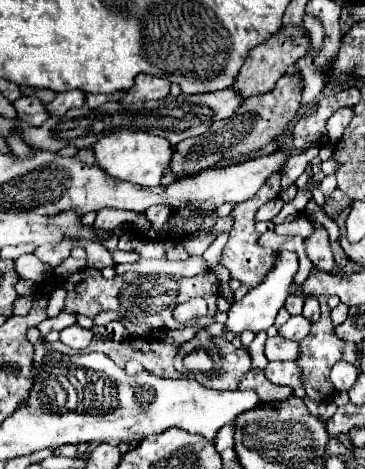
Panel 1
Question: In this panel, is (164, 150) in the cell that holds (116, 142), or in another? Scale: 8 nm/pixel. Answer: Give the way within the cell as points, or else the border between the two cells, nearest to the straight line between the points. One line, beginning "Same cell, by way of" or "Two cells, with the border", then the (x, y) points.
Same cell, by way of (117, 154)

